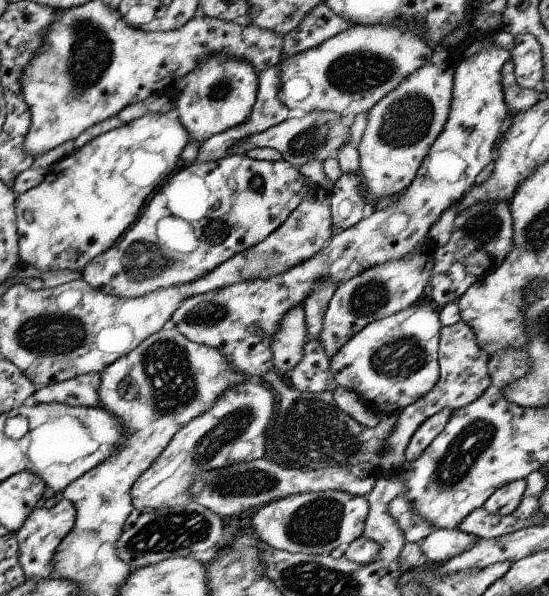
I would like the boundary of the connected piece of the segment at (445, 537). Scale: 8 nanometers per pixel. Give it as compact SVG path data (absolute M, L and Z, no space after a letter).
M434 529L418 546L427 558L427 565L435 565L466 552L476 541L474 535L460 529Z

